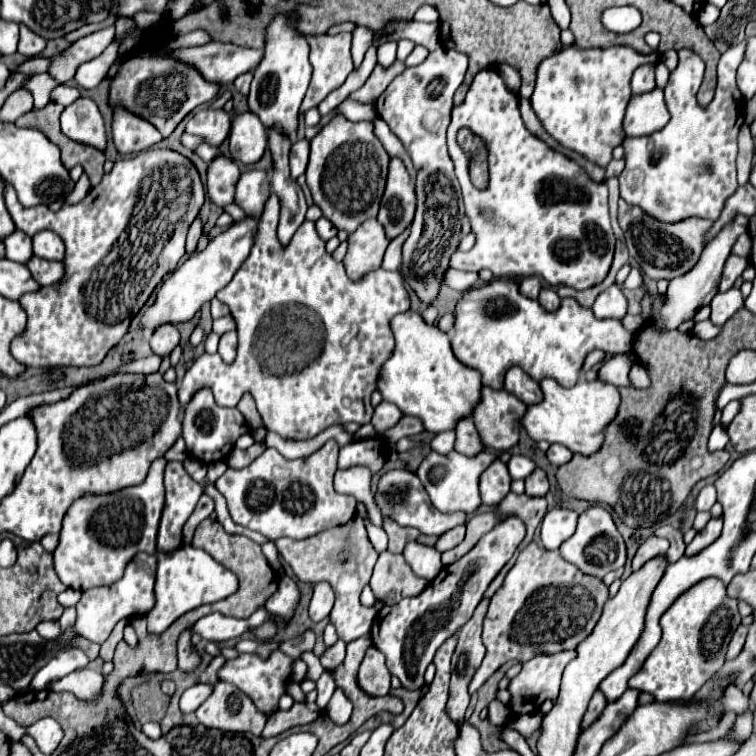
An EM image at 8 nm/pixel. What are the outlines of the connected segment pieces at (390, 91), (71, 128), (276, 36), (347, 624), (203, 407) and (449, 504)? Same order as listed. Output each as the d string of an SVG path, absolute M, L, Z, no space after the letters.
M435 49L421 65L407 67L397 75L375 102L376 113L401 139L417 169L417 211L411 235L403 245L401 273L425 303L435 299L443 273L449 267L449 257L457 249L461 237L459 219L463 217L463 199L459 181L453 173L453 161L447 153L445 131L451 121L453 93L463 83L465 71L467 55L457 53L455 49Z
M81 97L77 103L71 103L61 113L61 131L79 143L105 149L105 125L103 117L93 99Z
M277 15L273 23L267 27L265 43L267 43L265 57L253 71L255 77L251 83L251 91L247 95L247 103L249 103L249 109L267 127L267 131L275 129L275 131L283 131L283 135L287 137L295 137L295 131L299 125L299 107L311 79L309 45L297 29L287 25L285 15Z
M353 517L349 523L333 527L333 529L325 529L321 533L317 533L315 537L307 537L303 541L293 541L289 537L281 537L275 541L281 557L291 565L293 573L305 581L305 583L319 583L319 581L329 581L333 591L335 591L335 605L331 611L331 621L337 629L339 639L343 639L345 643L367 635L371 631L371 623L377 615L375 607L365 607L359 601L361 589L369 583L371 579L371 571L373 565L377 561L377 551L373 549L367 531L365 531L365 523L361 517Z
M209 389L195 391L193 401L187 403L185 407L185 417L183 417L183 439L187 443L187 451L191 457L209 463L209 461L221 461L229 455L229 451L235 445L235 439L247 431L243 425L243 415L235 407L221 407L215 403L213 393Z
M431 451L423 463L417 469L417 477L421 479L431 503L443 511L443 513L451 513L451 511L465 511L467 515L475 513L477 507L481 505L481 497L479 497L479 475L481 471L485 471L485 467L495 459L495 453L489 451L481 451L481 455L461 455L457 451L451 451L447 455L435 453Z

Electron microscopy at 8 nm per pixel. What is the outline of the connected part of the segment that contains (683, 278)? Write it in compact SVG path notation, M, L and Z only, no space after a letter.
M737 215L727 227L723 227L723 231L705 247L705 251L701 253L701 259L695 263L695 267L691 271L687 271L685 275L679 275L677 279L669 281L669 289L667 289L667 303L663 305L663 309L659 313L651 313L647 317L647 321L659 321L659 325L665 329L677 329L679 323L693 319L697 309L703 305L709 305L711 299L715 297L715 293L719 291L719 281L721 281L721 271L725 265L725 259L731 255L731 247L735 243L735 239L741 233L747 233L747 223L749 219L745 215Z

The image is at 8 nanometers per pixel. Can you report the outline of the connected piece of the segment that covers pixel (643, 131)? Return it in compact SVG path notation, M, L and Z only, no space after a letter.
M655 87L653 91L631 95L629 109L625 109L625 135L641 137L651 135L662 129L669 121L670 114L664 99L663 89Z

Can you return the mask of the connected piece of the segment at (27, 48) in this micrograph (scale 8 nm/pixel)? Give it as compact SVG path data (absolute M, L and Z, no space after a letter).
M21 25L21 41L19 41L19 53L21 55L25 55L29 59L35 57L35 55L41 55L45 45L47 45L45 39L41 39L33 31L29 31L25 25Z

